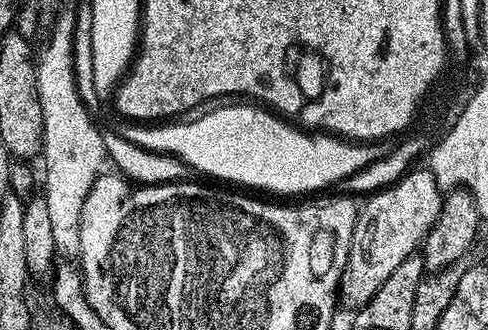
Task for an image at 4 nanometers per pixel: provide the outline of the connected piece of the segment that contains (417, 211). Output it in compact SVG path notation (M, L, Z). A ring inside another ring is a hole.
M411 168L399 180L386 188L371 192L361 206L358 220L354 222L350 251L346 255L346 268L342 271L340 286L341 308L357 311L364 308L368 299L380 291L380 283L404 263L415 256L422 242L436 223L442 206L443 190L439 189L434 174L429 168Z

